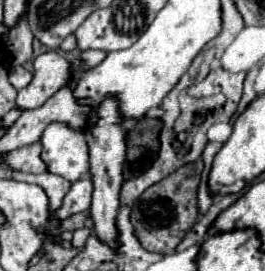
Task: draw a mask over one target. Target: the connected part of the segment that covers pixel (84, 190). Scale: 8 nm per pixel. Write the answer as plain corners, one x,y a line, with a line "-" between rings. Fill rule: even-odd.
79,179
71,185
69,193
63,197
63,205
51,213
51,219
57,219
57,221
63,221
75,213
83,213
91,207
91,179

